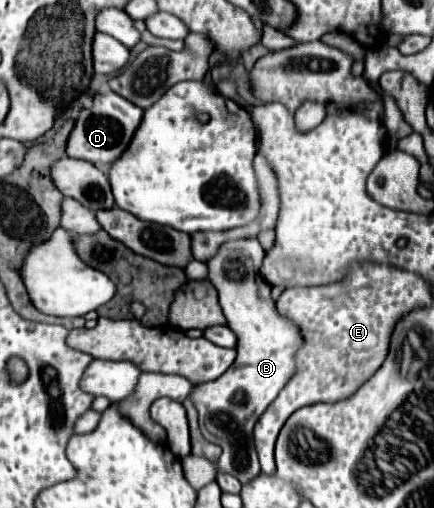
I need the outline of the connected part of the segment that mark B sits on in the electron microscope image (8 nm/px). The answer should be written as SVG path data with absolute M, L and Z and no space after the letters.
M243 238L223 242L217 254L207 262L207 278L219 294L219 306L227 320L227 328L231 328L237 336L235 364L231 364L231 368L223 376L219 376L219 380L207 384L191 384L191 380L175 374L141 374L139 384L135 386L135 396L127 396L127 400L111 404L117 406L119 412L123 412L123 416L127 416L151 441L162 443L166 440L166 432L163 429L162 433L162 427L151 420L151 402L163 396L177 402L191 398L193 406L199 412L201 430L213 436L215 442L223 448L223 454L215 462L193 454L181 460L183 474L195 490L215 482L219 472L235 476L241 484L247 484L247 480L259 476L261 470L251 436L253 426L267 410L267 406L277 398L287 380L295 374L293 356L301 348L303 338L289 320L281 318L275 312L275 302L271 300L271 286L259 276L263 256L265 252L259 242L255 242L255 238Z

